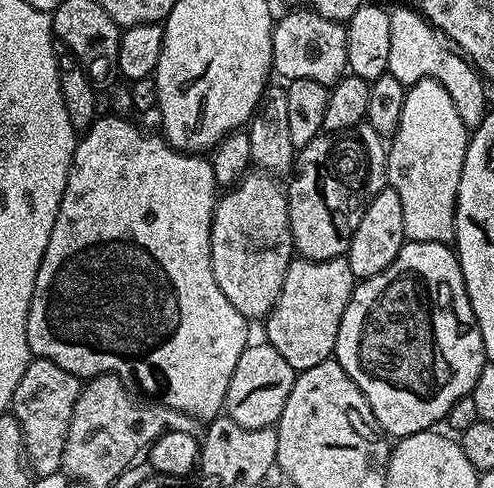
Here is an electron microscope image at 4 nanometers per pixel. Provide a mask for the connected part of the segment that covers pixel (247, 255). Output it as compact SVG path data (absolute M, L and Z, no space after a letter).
M268 173L251 174L246 174L240 182L230 186L217 200L211 225L211 269L219 289L223 289L223 297L227 297L227 301L239 309L242 317L247 321L261 321L273 308L283 289L283 277L287 277L287 269L295 258L295 252L293 234L289 232L289 197L286 188L282 184L280 187L277 184L280 182Z

